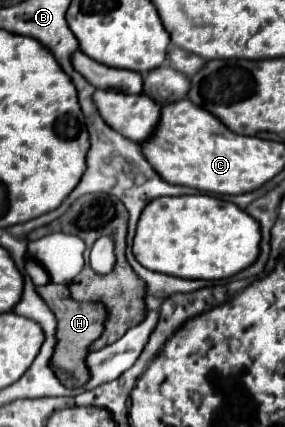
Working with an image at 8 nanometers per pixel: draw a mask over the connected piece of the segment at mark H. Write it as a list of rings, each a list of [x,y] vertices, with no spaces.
[[[48,283],[44,287],[38,287],[38,295],[44,299],[44,303],[54,311],[56,319],[58,319],[58,329],[56,329],[56,339],[58,345],[54,349],[54,357],[50,361],[50,367],[54,369],[54,373],[58,375],[58,379],[70,387],[82,387],[88,381],[88,367],[86,367],[86,355],[90,351],[90,345],[102,335],[104,331],[104,323],[108,319],[108,311],[102,303],[80,303],[74,301],[70,295],[70,289],[66,285],[56,285],[56,283]]]

